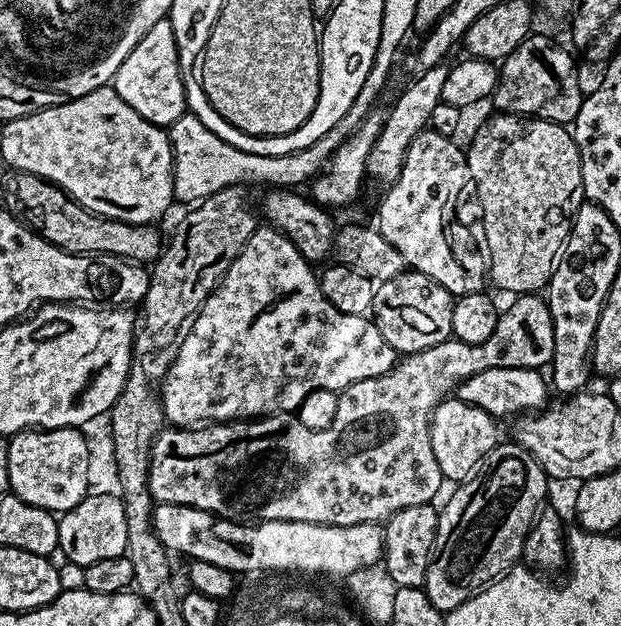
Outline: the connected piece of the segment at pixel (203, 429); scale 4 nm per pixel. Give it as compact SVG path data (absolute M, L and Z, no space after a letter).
M536 293L522 294L514 297L509 307L502 309L497 315L495 332L483 340L483 344L463 344L456 340L440 342L418 354L404 355L394 369L388 370L383 376L375 376L367 380L351 383L345 390L337 395L337 411L335 420L322 430L307 428L297 419L296 413L278 412L266 414L248 420L234 420L232 422L214 422L202 424L196 428L165 428L157 435L153 442L153 451L149 461L149 487L154 503L171 506L194 506L205 510L208 514L216 514L219 518L232 518L234 520L260 520L263 522L306 522L307 524L323 524L324 526L350 526L351 524L367 524L375 522L384 523L392 514L403 508L428 506L434 501L433 497L441 490L443 479L441 469L435 460L435 452L431 452L431 436L429 435L429 419L440 402L444 402L456 391L463 380L483 372L487 368L527 368L536 370L545 368L553 361L555 336L553 335L553 321L549 311L548 301Z

